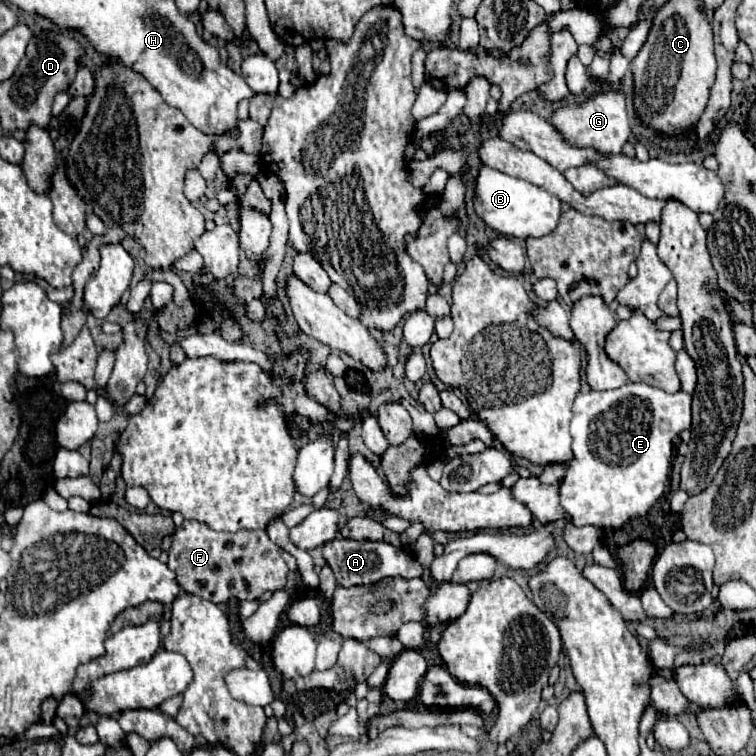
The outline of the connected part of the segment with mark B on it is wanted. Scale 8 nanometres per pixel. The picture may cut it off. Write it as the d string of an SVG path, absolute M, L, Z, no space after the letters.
M485 166L481 168L477 178L475 210L491 230L525 240L529 236L537 238L555 230L561 214L561 200L539 186L533 186L519 178L511 178L499 170Z

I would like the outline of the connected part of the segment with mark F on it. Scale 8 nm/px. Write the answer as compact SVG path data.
M185 520L173 534L173 544L169 550L167 566L177 574L175 580L179 582L183 592L199 594L215 604L227 602L229 598L237 600L255 600L263 592L281 590L285 588L289 568L279 552L279 546L273 544L265 530L239 530L239 532L215 532L207 524L197 520Z

